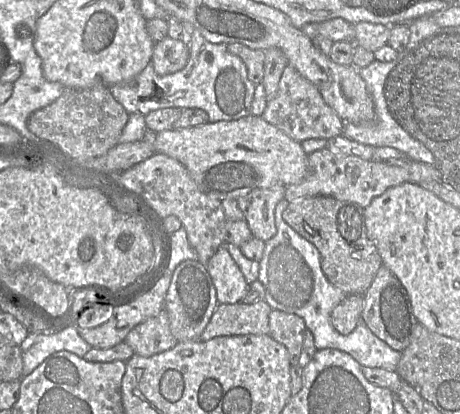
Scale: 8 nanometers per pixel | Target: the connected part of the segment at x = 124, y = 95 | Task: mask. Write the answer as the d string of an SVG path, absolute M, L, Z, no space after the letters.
M195 29L188 45L188 62L183 69L168 75L158 75L149 62L135 79L110 86L110 92L129 115L139 113L145 116L163 108L198 108L207 113L210 123L238 120L251 115L256 85L249 80L242 59L231 54L227 45L210 43Z

